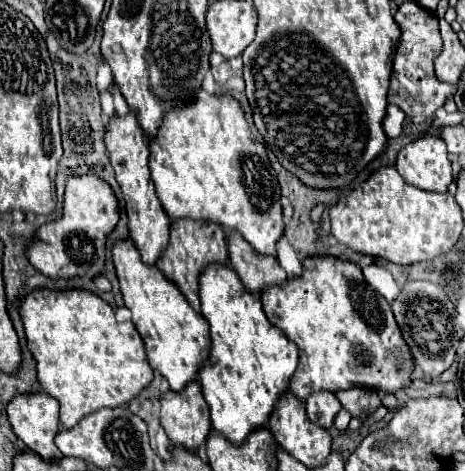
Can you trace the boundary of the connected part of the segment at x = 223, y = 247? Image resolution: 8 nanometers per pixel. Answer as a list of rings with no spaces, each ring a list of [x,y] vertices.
[[[172,223],[170,225],[170,243],[156,263],[156,267],[164,273],[168,281],[172,281],[192,305],[194,311],[200,311],[200,297],[198,297],[198,279],[202,271],[212,263],[228,263],[228,245],[226,233],[214,223]]]

